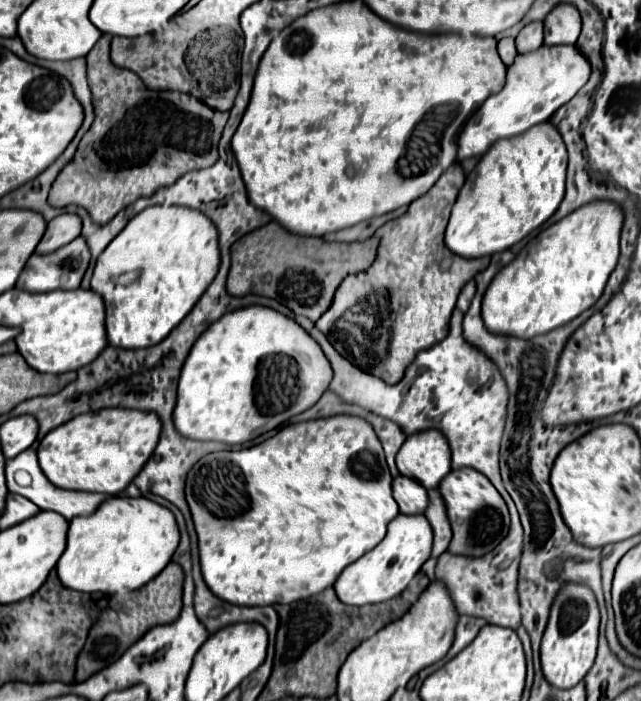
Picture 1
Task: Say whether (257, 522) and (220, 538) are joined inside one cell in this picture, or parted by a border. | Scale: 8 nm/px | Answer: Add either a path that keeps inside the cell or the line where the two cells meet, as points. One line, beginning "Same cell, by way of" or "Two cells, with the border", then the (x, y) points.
Same cell, by way of (237, 523)

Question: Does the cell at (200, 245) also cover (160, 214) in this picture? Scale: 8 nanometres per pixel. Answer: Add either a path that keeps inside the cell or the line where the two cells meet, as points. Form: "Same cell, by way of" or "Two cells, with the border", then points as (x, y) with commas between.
Same cell, by way of (200, 232), (183, 218)

